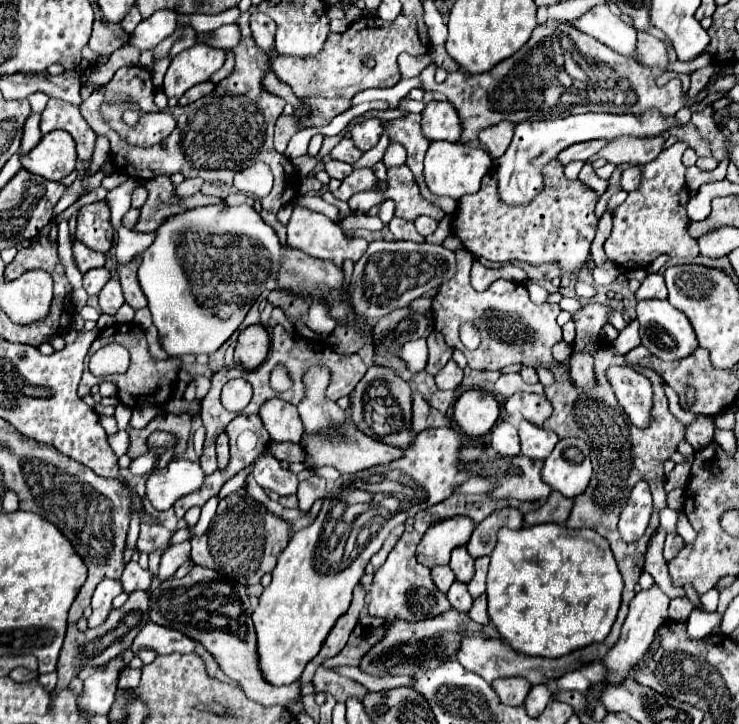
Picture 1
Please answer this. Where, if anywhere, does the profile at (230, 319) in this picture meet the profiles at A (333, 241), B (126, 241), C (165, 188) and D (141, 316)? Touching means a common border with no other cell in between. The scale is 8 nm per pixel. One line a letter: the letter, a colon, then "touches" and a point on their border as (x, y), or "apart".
A: touches (313, 255)
B: touches (149, 245)
C: touches (186, 210)
D: touches (150, 314)

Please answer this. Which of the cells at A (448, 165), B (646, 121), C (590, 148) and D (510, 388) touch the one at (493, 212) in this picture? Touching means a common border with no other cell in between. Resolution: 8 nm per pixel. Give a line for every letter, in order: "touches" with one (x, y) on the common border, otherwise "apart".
A: touches (479, 187)
B: touches (532, 198)
C: touches (559, 162)
D: apart

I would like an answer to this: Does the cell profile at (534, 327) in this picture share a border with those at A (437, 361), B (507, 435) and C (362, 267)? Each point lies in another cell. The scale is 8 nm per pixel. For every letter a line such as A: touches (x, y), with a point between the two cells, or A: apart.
A: touches (444, 338)
B: apart
C: touches (455, 269)

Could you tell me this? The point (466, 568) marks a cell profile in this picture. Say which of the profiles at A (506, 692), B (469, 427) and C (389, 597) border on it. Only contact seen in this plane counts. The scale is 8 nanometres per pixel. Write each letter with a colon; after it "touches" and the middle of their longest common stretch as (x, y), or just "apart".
A: apart
B: apart
C: apart

